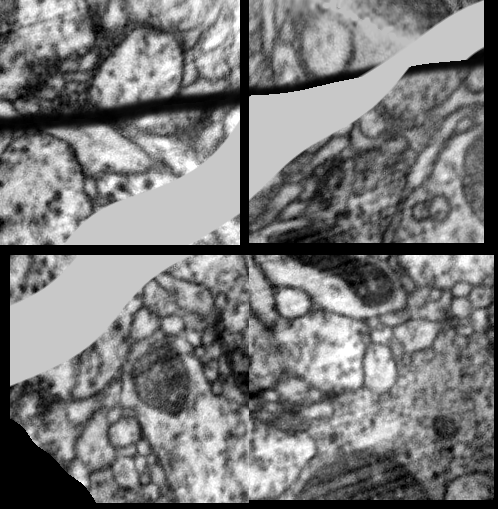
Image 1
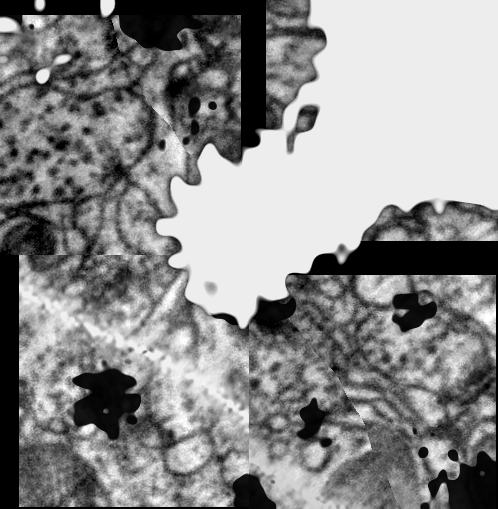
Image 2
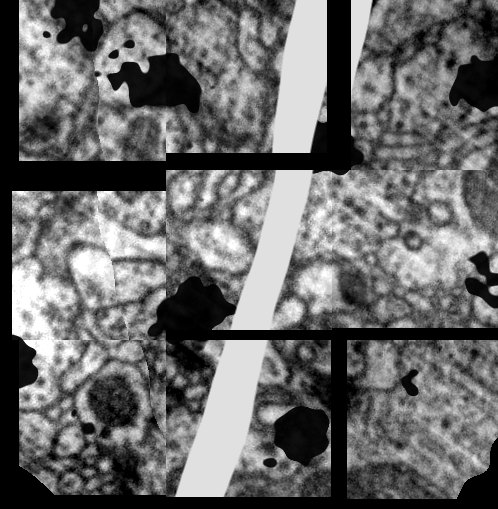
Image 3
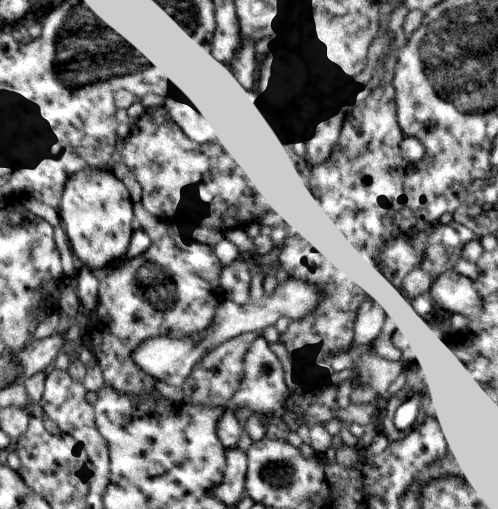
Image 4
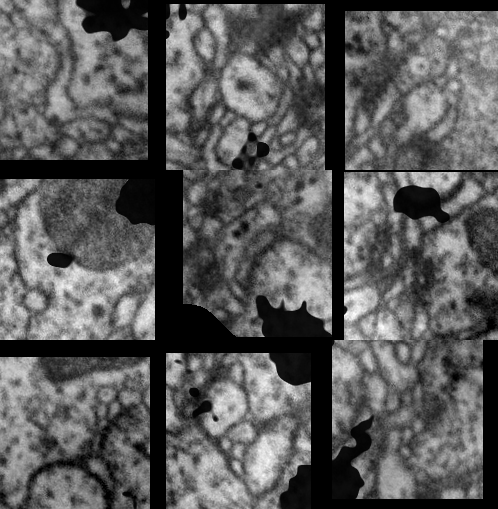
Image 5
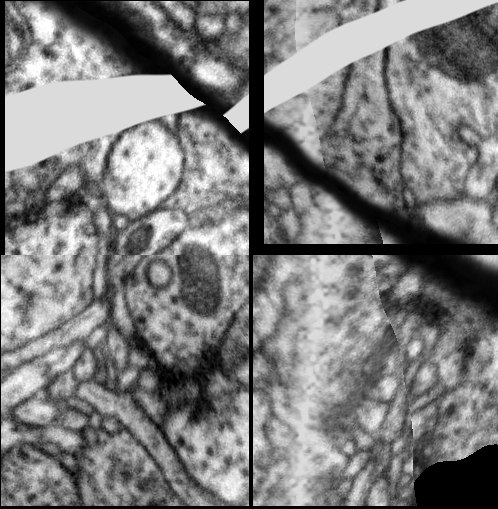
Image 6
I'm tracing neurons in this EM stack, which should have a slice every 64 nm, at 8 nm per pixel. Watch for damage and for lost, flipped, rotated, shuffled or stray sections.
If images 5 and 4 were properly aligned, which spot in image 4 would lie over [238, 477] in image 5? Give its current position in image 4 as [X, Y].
[299, 153]

